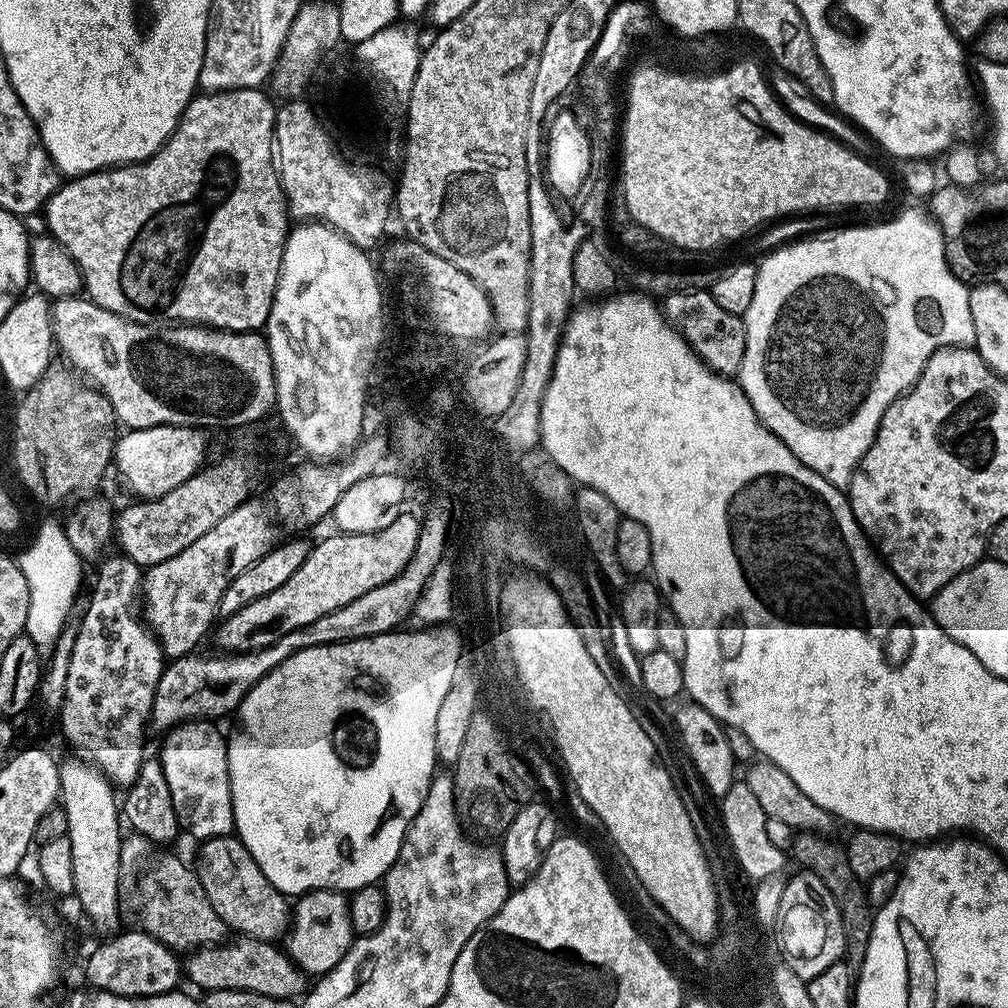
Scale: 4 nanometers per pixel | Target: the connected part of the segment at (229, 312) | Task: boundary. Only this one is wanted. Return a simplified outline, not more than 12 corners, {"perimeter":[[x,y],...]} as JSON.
{"perimeter":[[260,88],[42,209],[87,299],[268,323],[288,200]]}

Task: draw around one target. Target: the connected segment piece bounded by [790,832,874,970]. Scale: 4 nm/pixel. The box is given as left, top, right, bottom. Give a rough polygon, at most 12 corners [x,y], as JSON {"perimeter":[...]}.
{"perimeter":[[802,832],[791,855],[822,878],[842,918],[844,956],[858,970],[874,919],[865,885],[835,839]]}

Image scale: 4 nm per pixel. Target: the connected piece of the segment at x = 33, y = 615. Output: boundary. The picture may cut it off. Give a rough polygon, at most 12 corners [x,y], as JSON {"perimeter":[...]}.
{"perimeter":[[46,519],[18,563],[25,635],[49,653],[82,584],[63,523]]}

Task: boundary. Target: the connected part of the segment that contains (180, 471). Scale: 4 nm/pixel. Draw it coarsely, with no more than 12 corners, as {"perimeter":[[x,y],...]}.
{"perimeter":[[181,424],[128,430],[114,464],[155,500],[205,467],[208,440]]}

